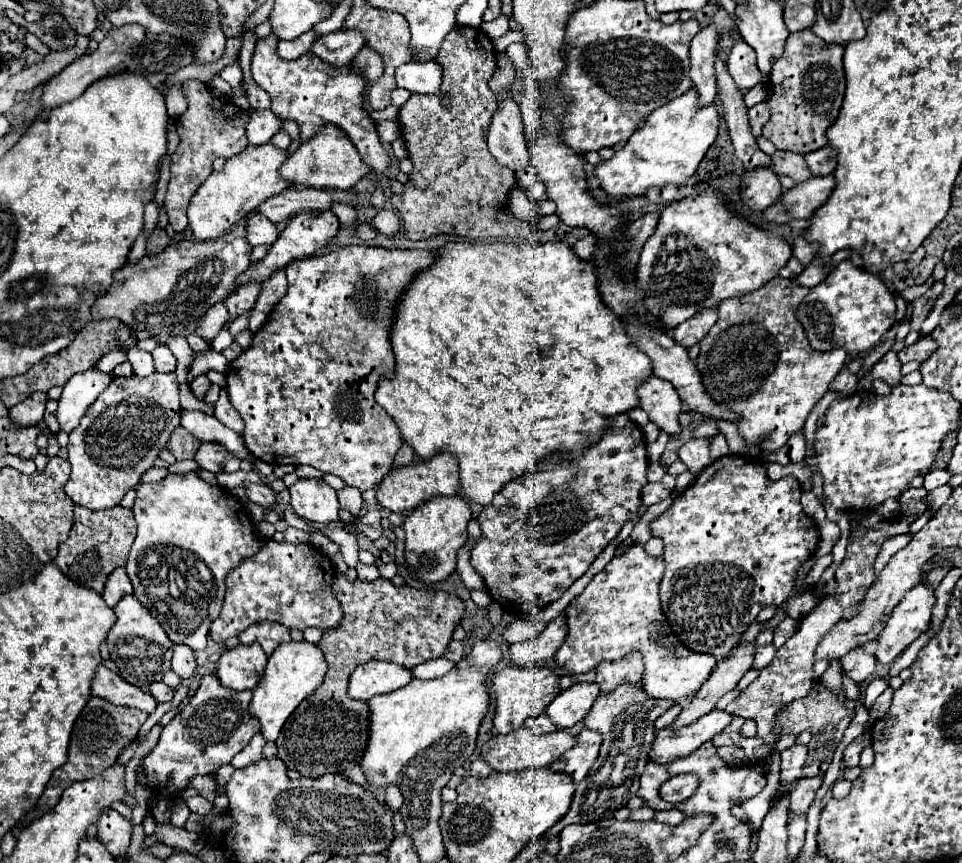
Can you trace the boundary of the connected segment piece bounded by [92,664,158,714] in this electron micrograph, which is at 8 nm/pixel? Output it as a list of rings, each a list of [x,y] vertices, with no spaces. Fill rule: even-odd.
[[[98,666],[92,680],[92,694],[100,696],[112,704],[134,706],[146,714],[156,710],[156,698],[150,692],[144,692],[132,684],[128,684],[122,676],[108,670],[106,666]]]

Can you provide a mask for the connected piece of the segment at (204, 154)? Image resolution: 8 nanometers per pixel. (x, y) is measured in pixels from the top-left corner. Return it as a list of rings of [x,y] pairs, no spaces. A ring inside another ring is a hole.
[[[186,80],[182,84],[182,92],[188,100],[188,110],[176,122],[180,144],[178,150],[172,154],[172,164],[170,164],[172,176],[164,200],[164,206],[168,210],[168,220],[176,232],[186,228],[188,200],[192,198],[192,192],[196,192],[196,188],[202,184],[202,180],[208,178],[208,174],[212,172],[212,162],[218,156],[224,158],[236,156],[248,146],[246,122],[250,116],[250,112],[234,106],[232,100],[216,100],[212,92],[208,92],[208,86],[200,80]],[[220,108],[224,108],[224,112],[220,112]]]

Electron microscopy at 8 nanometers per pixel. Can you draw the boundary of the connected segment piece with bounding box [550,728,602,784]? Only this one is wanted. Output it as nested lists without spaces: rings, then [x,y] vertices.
[[[582,730],[578,736],[576,736],[576,744],[566,750],[552,766],[550,770],[558,770],[558,772],[566,772],[572,776],[572,780],[578,784],[586,778],[590,766],[594,764],[596,756],[598,756],[598,750],[600,750],[600,740],[602,736],[598,732],[592,732],[592,730]]]

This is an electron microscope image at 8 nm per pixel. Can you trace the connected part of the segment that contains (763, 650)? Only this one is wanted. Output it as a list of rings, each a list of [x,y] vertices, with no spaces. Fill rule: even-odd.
[[[768,644],[768,646],[760,646],[760,648],[756,648],[752,670],[762,670],[762,668],[766,668],[766,666],[772,662],[774,654],[776,654],[774,644]]]

